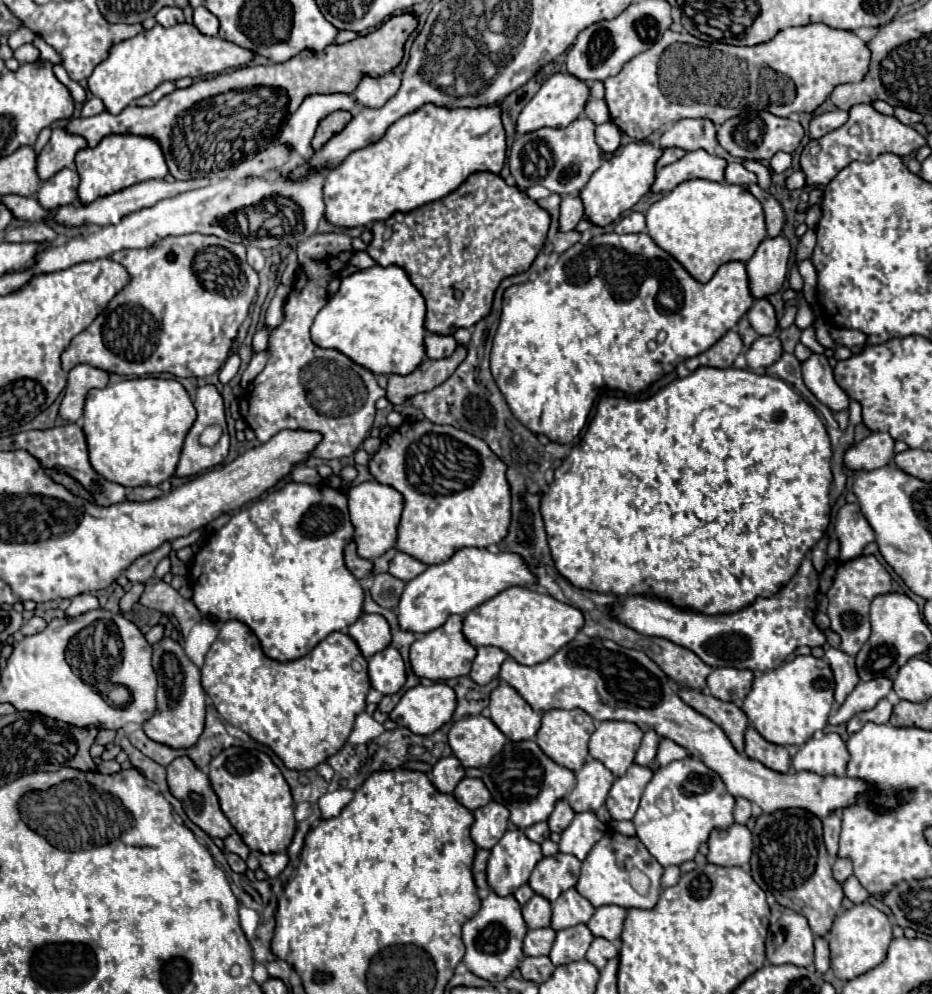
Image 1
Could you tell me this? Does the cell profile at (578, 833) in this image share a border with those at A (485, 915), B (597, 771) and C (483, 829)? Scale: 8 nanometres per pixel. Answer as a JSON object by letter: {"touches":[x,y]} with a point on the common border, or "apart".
{"A":"apart","B":{"touches":[585,811]},"C":"apart"}

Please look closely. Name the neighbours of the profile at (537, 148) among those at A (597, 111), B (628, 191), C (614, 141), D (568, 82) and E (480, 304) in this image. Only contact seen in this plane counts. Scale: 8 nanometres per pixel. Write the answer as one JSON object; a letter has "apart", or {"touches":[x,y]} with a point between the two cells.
{"A":{"touches":[590,119]},"B":{"touches":[591,176]},"C":{"touches":[597,142]},"D":{"touches":[549,127]},"E":{"touches":[518,187]}}

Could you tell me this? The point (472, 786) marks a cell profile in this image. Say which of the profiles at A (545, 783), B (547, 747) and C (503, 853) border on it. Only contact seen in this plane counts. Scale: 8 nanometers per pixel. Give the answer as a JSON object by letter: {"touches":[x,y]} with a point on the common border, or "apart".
{"A":{"touches":[486,788]},"B":"apart","C":"apart"}

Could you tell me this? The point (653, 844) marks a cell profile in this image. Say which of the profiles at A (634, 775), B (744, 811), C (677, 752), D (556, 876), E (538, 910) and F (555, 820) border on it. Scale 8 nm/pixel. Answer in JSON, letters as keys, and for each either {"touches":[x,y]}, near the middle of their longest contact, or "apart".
{"A":{"touches":[641,795]},"B":{"touches":[732,810]},"C":{"touches":[673,761]},"D":"apart","E":"apart","F":"apart"}

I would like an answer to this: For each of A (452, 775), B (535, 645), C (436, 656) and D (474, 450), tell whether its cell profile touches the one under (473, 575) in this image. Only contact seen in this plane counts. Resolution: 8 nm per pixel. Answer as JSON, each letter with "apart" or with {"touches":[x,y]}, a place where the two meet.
{"A":"apart","B":{"touches":[498,593]},"C":{"touches":[444,623]},"D":{"touches":[455,552]}}

